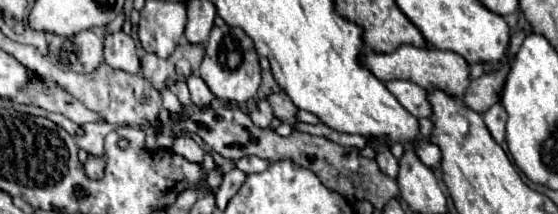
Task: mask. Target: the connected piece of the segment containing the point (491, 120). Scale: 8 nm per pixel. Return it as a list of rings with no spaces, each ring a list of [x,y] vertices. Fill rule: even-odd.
[[[494,103],[482,117],[484,117],[484,123],[486,123],[488,131],[492,133],[494,141],[502,143],[504,135],[506,135],[506,119],[508,119],[506,109],[502,107],[502,103]]]

